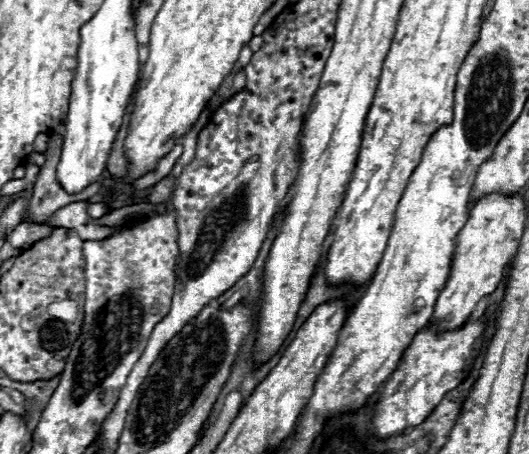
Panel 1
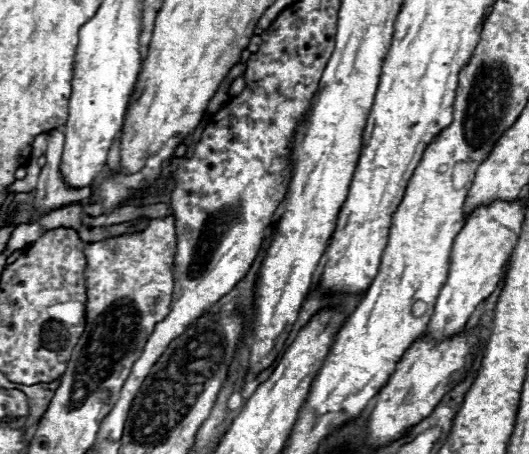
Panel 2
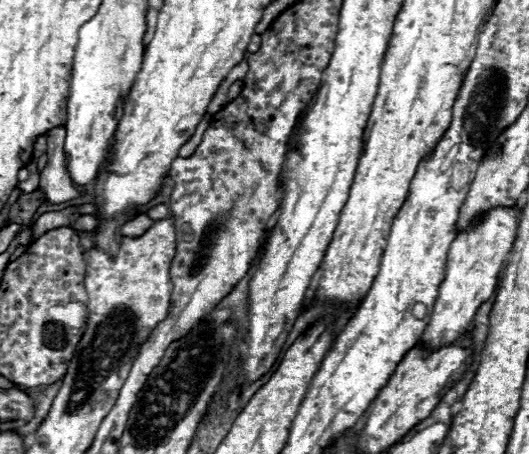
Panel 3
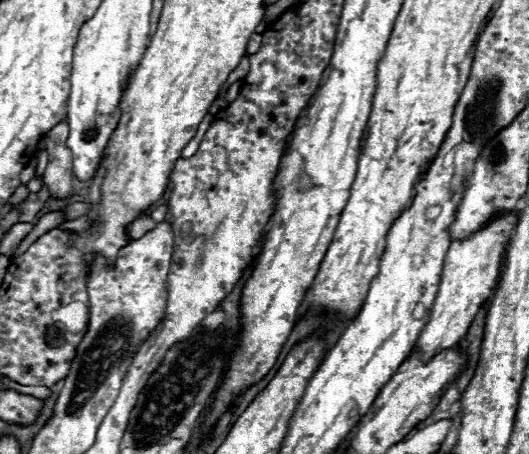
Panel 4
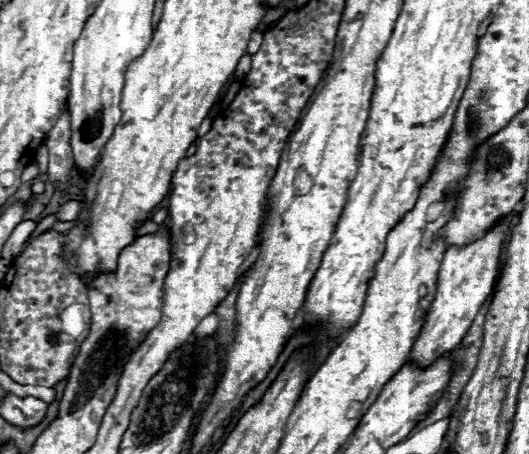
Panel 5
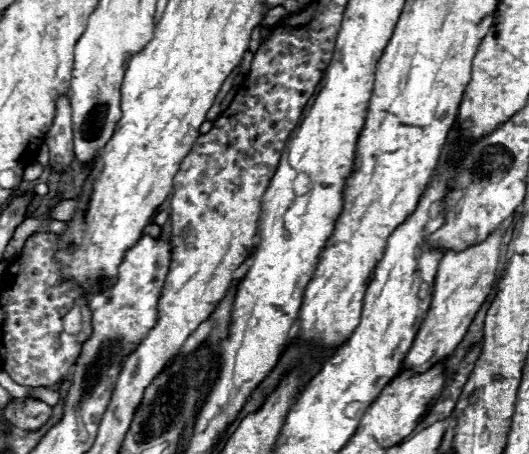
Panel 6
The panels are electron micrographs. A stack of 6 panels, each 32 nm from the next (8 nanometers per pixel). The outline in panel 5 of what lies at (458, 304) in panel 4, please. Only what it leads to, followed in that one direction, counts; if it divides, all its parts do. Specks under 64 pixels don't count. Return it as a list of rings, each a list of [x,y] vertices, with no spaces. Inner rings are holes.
[[[498,224],[492,230],[488,230],[482,238],[474,240],[472,244],[468,244],[464,248],[452,246],[446,250],[442,264],[440,264],[432,306],[426,314],[426,320],[424,320],[420,334],[416,336],[416,342],[414,342],[410,356],[408,356],[408,362],[416,362],[418,368],[426,368],[438,356],[452,352],[462,342],[462,338],[468,332],[480,306],[486,302],[486,298],[494,290],[492,286],[496,284],[502,240],[506,234],[508,234],[508,226]]]

